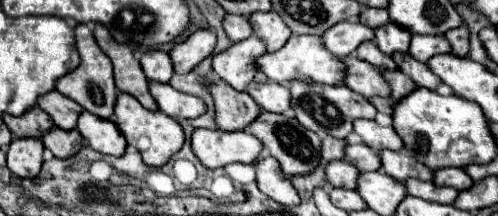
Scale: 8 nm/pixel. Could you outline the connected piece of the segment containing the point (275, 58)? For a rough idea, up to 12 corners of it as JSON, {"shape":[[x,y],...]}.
{"shape":[[318,36],[256,58],[274,82],[342,84],[344,64]]}

